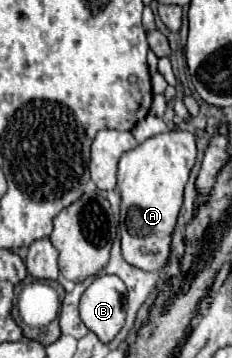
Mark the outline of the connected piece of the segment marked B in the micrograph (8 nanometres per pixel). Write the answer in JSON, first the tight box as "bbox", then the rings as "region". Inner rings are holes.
{"bbox":[80,276,126,342],"region":[[[96,276],[80,298],[80,318],[100,342],[112,342],[126,320],[126,286],[118,276]]]}

